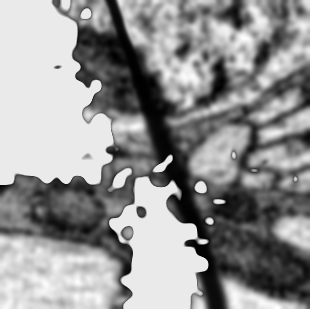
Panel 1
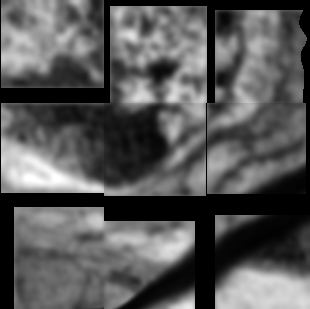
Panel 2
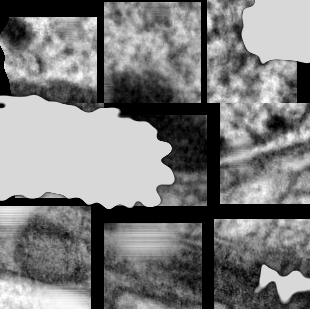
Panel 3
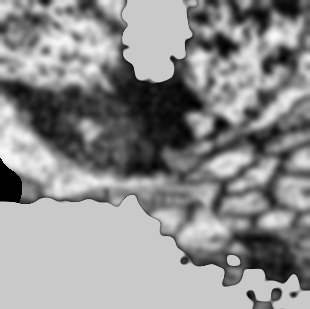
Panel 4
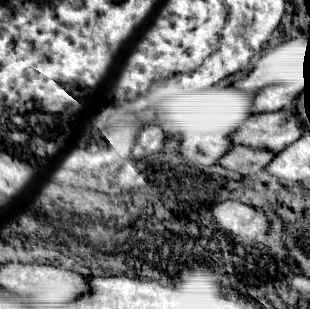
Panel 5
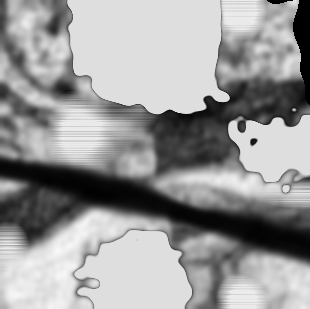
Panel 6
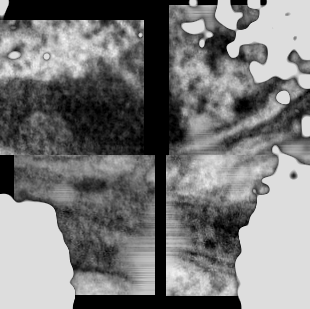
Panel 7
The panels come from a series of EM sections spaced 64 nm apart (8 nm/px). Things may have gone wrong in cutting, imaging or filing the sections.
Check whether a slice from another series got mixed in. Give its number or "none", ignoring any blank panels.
none

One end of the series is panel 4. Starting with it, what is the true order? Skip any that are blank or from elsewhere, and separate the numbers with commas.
4, 2, 7, 3, 1, 6, 5

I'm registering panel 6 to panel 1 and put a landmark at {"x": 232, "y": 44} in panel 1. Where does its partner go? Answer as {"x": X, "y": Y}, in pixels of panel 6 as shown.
{"x": 57, "y": 49}

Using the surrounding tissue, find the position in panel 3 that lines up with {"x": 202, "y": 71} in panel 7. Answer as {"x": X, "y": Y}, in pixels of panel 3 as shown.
{"x": 215, "y": 86}

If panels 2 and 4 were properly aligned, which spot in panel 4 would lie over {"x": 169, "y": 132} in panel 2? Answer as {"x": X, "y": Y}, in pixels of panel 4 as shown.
{"x": 198, "y": 129}

